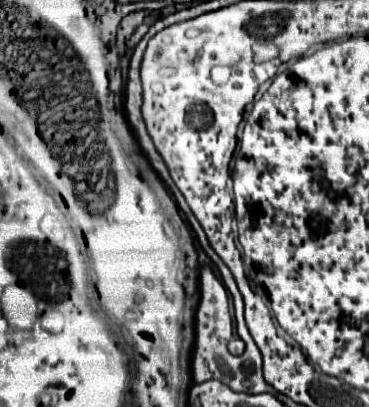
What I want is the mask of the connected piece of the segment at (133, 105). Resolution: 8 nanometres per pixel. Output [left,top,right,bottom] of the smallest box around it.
[125,32,209,246]

